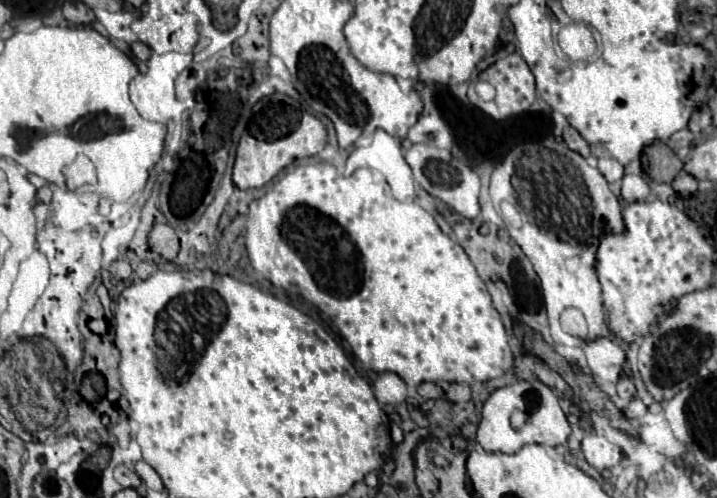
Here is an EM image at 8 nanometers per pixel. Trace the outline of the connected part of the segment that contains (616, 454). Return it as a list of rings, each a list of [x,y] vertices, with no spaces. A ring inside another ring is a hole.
[[[587,434],[581,440],[581,450],[585,454],[585,460],[597,470],[613,468],[621,460],[621,448],[599,434]]]

